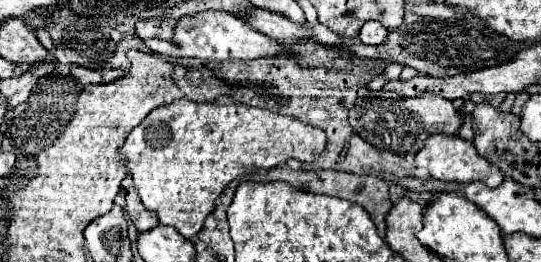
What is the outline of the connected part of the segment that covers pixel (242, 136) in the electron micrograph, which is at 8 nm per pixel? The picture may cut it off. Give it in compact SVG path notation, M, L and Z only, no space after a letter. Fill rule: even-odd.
M174 100L168 106L154 108L144 122L134 128L122 152L126 154L126 168L132 174L134 188L142 204L158 214L160 224L174 226L184 238L192 238L202 230L204 218L214 210L216 200L224 188L242 174L252 174L260 168L276 168L290 158L312 162L326 148L326 134L296 118L274 114L270 110L252 108L246 104L216 104L216 102L190 102Z

